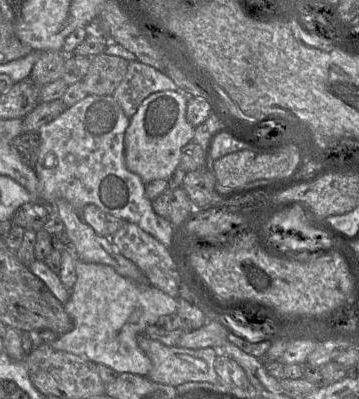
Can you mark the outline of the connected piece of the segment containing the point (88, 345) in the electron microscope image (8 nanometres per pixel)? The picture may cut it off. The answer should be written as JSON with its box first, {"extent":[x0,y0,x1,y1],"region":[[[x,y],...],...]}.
{"extent":[45,257,178,376],"region":[[[76,257],[77,280],[64,305],[71,317],[74,328],[51,342],[45,342],[55,350],[69,352],[86,358],[95,364],[106,365],[117,373],[132,373],[147,376],[151,370],[151,361],[137,343],[137,336],[144,333],[149,325],[154,325],[161,316],[177,312],[178,301],[154,286],[139,286],[119,275],[111,266],[100,263],[84,262]]]}

